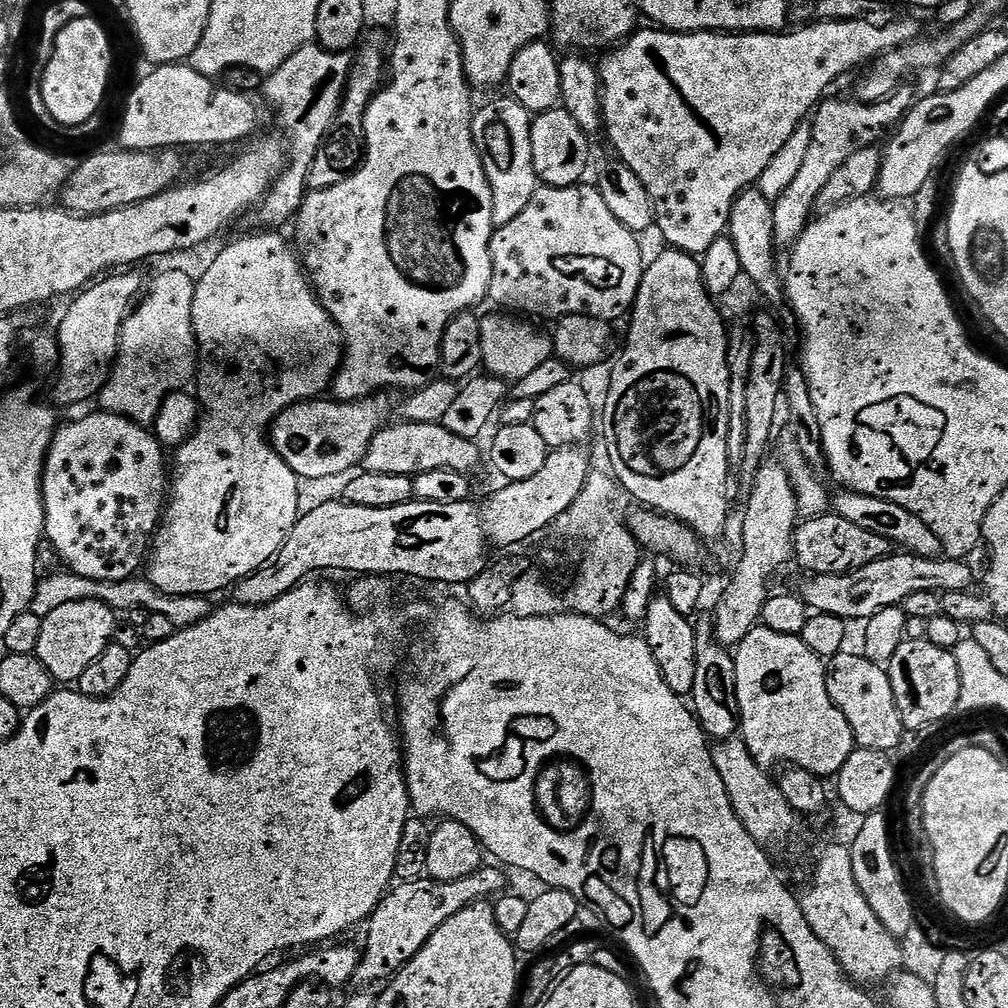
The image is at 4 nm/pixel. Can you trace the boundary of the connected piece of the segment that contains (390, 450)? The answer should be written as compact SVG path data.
M413 420L391 423L376 433L369 444L363 463L363 471L378 474L402 474L413 478L426 474L430 470L454 470L472 474L480 464L480 448L476 440L458 438L450 434L443 423L419 424Z

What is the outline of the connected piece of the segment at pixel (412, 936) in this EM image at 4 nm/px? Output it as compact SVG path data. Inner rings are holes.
M482 866L474 870L474 874L466 874L466 878L458 878L454 882L423 878L424 880L408 880L405 884L397 883L389 888L380 899L379 906L373 910L372 915L366 921L368 937L365 938L364 944L362 943L360 961L354 977L355 983L360 983L357 984L360 986L372 986L375 980L380 980L379 982L391 980L405 964L412 961L414 954L418 954L422 946L426 946L426 942L430 942L430 934L434 934L434 930L438 930L438 926L446 922L446 918L454 918L454 914L458 914L458 910L466 910L466 906L479 904L501 895L507 889L504 887L508 884L507 878L504 877L505 869L500 866L492 867L496 868Z

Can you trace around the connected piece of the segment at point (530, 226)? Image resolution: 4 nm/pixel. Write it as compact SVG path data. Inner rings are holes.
M588 182L571 184L565 188L537 187L534 198L530 198L526 210L522 210L522 214L518 214L518 218L514 218L514 222L493 231L492 277L488 287L488 300L500 307L497 309L507 310L512 314L523 314L525 317L545 316L546 319L555 321L562 316L593 316L599 320L616 322L619 316L627 317L631 313L632 303L636 301L638 294L638 286L644 277L646 255L644 256L644 252L640 249L640 244L636 240L639 240L637 233L631 232L626 226L622 226L622 222L618 222L618 218L614 218L614 214L610 214L610 206L606 206L606 201L603 200L599 187L592 185L591 188Z

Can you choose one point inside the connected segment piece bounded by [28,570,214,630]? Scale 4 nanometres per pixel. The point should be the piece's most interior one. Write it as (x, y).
(51, 592)

